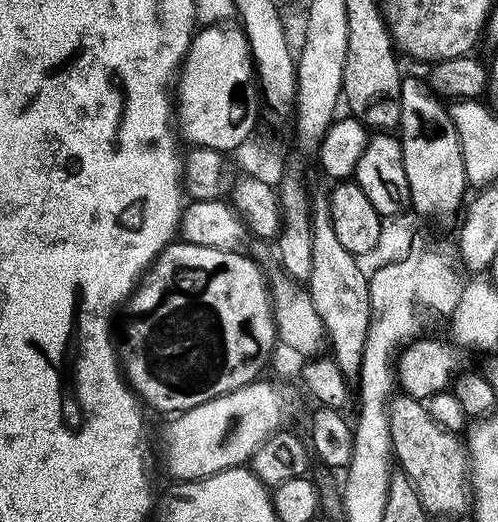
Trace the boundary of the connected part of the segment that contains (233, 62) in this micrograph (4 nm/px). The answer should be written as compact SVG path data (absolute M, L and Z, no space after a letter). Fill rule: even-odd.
M207 23L196 32L177 77L177 129L182 140L187 140L188 146L216 149L224 155L230 154L252 136L251 132L259 121L259 109L261 113L261 90L247 37L242 24L227 24L231 23Z

